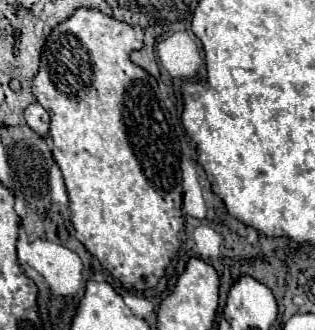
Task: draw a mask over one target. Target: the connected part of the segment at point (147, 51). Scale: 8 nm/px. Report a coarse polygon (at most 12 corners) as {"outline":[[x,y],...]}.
{"outline":[[148,28],[144,48],[132,52],[132,62],[150,76],[160,78],[154,40],[160,34]]}

